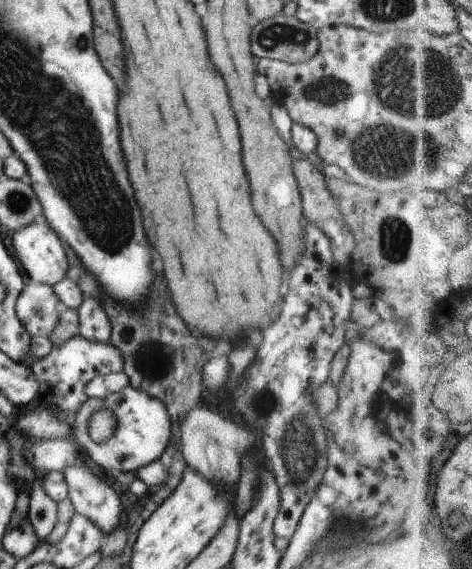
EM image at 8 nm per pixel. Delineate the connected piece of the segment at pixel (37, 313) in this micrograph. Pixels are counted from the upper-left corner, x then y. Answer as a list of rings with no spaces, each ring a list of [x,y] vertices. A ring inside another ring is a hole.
[[[32,281],[22,289],[16,302],[16,315],[32,337],[49,336],[56,331],[60,315],[67,310],[56,295],[53,286]]]

